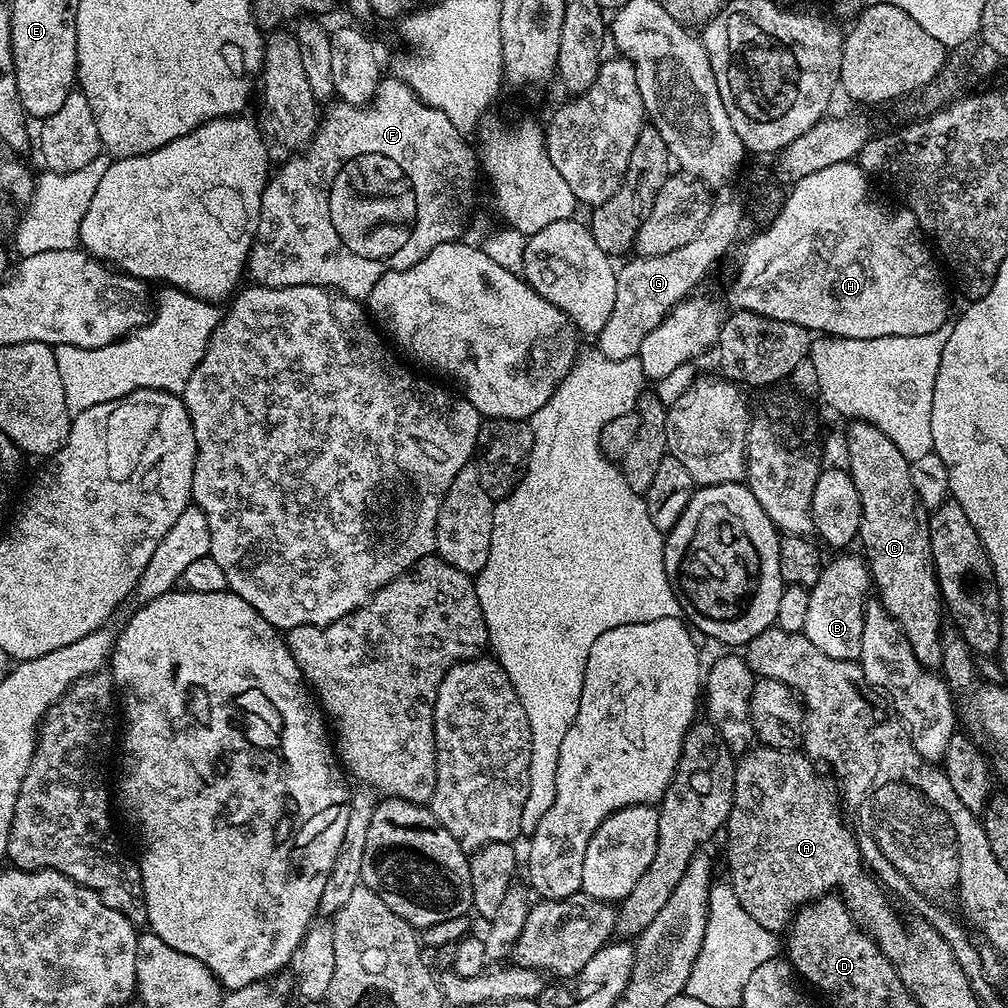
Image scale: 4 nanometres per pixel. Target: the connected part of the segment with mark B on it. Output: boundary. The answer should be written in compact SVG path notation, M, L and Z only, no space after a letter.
M848 554L837 555L840 557L837 560L830 561L829 564L827 561L818 574L818 582L814 582L814 586L808 589L810 606L806 610L806 626L803 634L806 638L810 638L810 642L814 642L814 646L818 646L818 650L822 650L822 654L830 654L830 658L859 661L860 651L862 650L864 606L870 600L870 596L868 596L868 588L870 592L870 573L863 555L844 555Z

